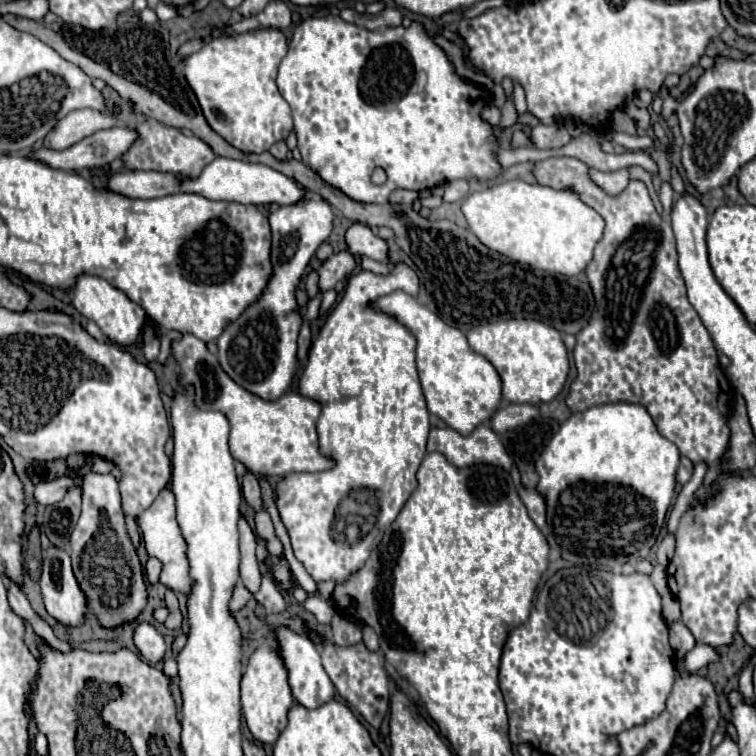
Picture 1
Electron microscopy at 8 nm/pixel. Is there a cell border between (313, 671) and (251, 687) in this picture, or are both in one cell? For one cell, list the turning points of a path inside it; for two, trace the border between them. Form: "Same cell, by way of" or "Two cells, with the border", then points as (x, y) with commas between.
Two cells, with the border (274, 634), (278, 638), (280, 655), (284, 659), (286, 669), (288, 669), (288, 679), (296, 703)

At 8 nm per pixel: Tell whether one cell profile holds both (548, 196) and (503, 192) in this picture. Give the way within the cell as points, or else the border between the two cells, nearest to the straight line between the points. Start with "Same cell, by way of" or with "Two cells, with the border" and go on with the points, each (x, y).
Same cell, by way of (525, 194)

